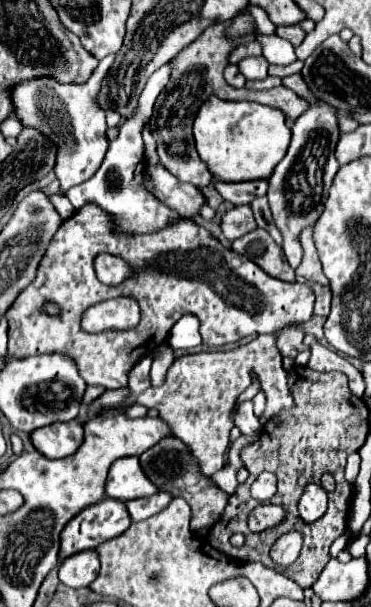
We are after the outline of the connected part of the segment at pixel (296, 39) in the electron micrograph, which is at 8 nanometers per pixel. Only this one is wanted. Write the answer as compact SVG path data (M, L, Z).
M290 25L290 27L276 27L276 35L282 39L288 39L294 47L298 47L304 41L306 31L300 29L300 25Z

